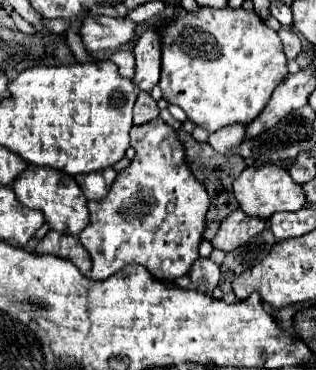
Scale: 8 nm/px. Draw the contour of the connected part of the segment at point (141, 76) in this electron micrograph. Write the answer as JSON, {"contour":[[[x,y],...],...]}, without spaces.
{"contour":[[[162,22],[150,26],[134,44],[134,56],[136,56],[136,78],[134,84],[138,90],[150,92],[160,78],[160,66],[162,66],[162,40],[160,40],[160,30]]]}

